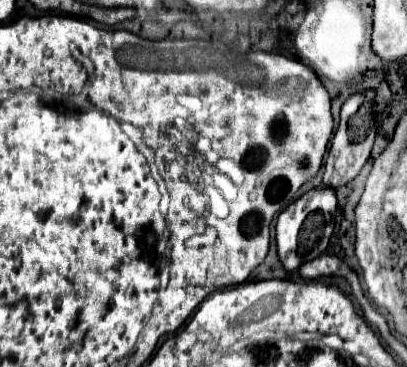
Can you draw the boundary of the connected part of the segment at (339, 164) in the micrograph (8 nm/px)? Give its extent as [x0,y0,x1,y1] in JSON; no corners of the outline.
[323,89,375,187]

